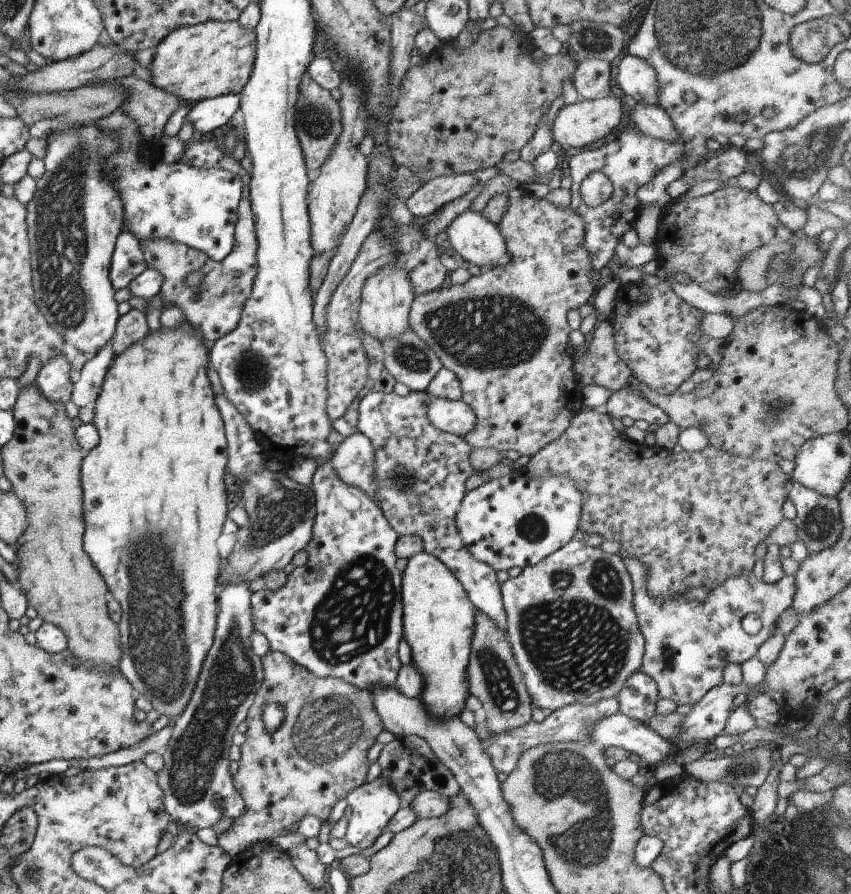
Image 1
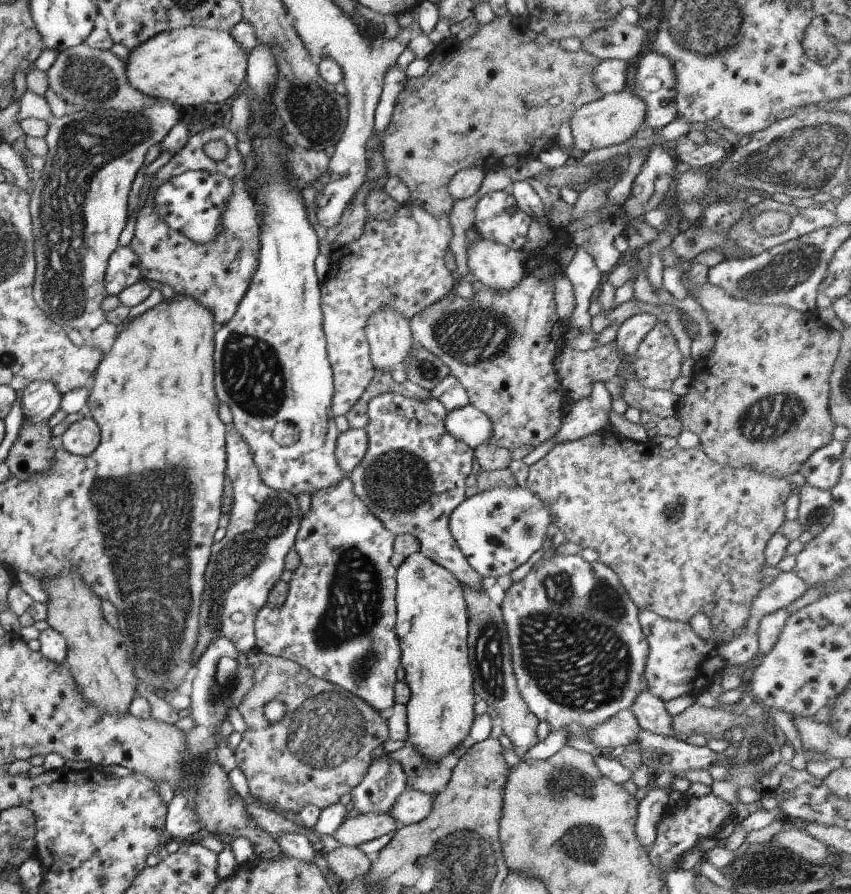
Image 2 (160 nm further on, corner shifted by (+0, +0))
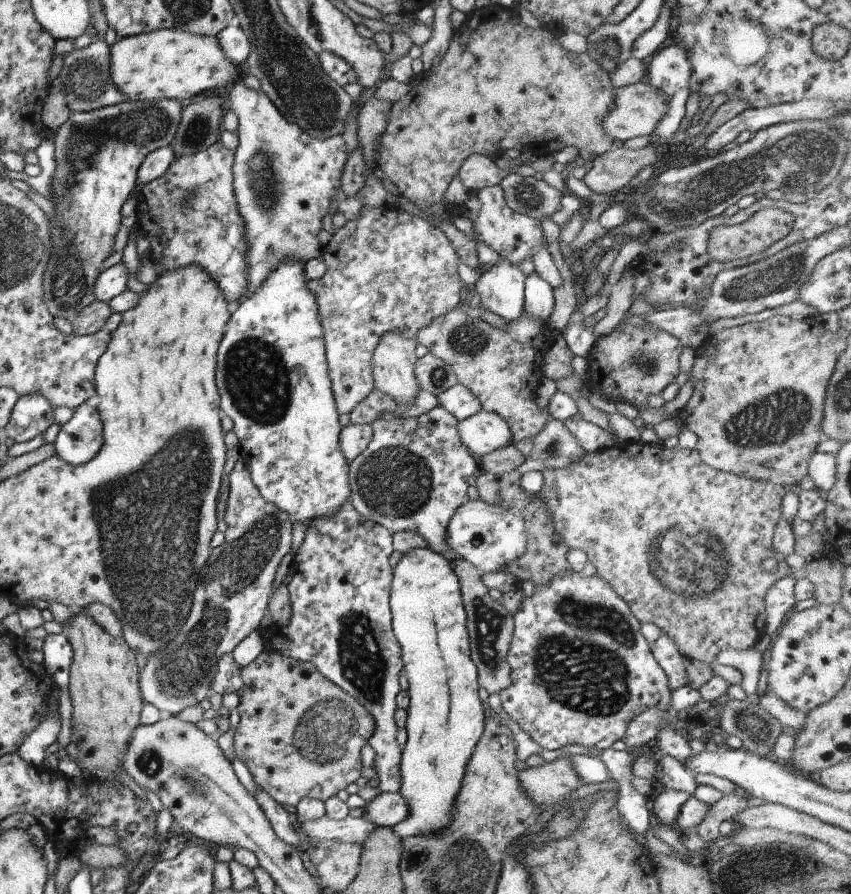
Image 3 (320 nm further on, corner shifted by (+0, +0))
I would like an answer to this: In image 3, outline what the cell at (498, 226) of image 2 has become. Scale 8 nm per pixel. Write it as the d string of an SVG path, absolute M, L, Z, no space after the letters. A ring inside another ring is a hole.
M499 185L485 187L469 194L463 203L463 216L471 221L473 225L473 234L482 242L483 245L490 246L501 259L505 259L514 265L529 259L534 266L534 272L539 275L552 288L561 286L561 276L555 267L555 262L551 259L544 242L541 223L535 219L529 218L513 212L504 201L503 191Z

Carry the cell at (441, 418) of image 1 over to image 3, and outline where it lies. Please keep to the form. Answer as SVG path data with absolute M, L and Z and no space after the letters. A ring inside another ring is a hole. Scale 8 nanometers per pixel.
M481 409L457 422L460 441L477 460L512 443L508 424L498 414Z

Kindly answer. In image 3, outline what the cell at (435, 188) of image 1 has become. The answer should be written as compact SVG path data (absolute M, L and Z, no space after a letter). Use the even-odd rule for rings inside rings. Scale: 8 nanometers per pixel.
M479 153L470 154L457 171L459 180L471 193L498 185L505 175L505 169L496 167L488 156Z

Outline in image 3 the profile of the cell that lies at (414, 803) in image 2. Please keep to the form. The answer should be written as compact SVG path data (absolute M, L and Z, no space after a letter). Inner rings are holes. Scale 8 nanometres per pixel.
M381 792L365 803L361 817L372 822L375 827L391 828L401 822L407 813L407 805L399 793Z

